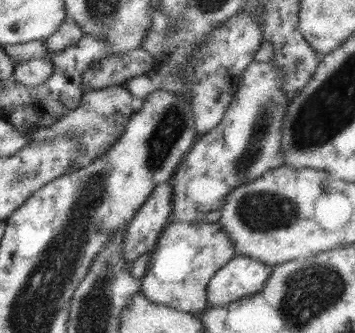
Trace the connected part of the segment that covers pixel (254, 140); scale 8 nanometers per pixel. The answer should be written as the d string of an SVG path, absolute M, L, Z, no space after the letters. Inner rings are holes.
M269 59L262 62L252 61L241 74L239 86L231 103L220 121L218 126L215 126L210 132L198 136L193 147L188 151L183 160L180 161L178 170L172 176L171 183L173 185L173 207L172 222L186 222L192 224L198 222L199 218L204 213L210 211L218 211L225 203L227 196L222 198L196 198L188 194L188 184L194 178L200 176L208 176L208 178L216 178L222 180L230 190L234 190L243 184L251 183L254 179L259 179L265 172L271 171L273 168L283 165L284 159L281 149L282 138L282 119L286 114L288 103L291 100L291 94L286 94L282 91L282 84L284 84L284 74L277 68L277 64Z

